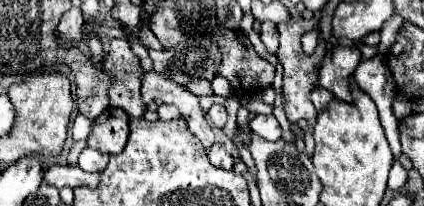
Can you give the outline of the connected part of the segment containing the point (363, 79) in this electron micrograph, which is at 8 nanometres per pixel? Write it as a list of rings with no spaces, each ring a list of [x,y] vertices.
[[[375,56],[371,60],[363,60],[355,74],[353,74],[357,86],[367,92],[373,102],[377,104],[379,110],[379,118],[381,118],[381,126],[385,130],[387,142],[393,150],[395,160],[399,160],[401,156],[401,144],[399,144],[399,120],[393,116],[393,100],[395,100],[395,84],[393,84],[393,76],[389,66],[385,66],[385,60]]]

